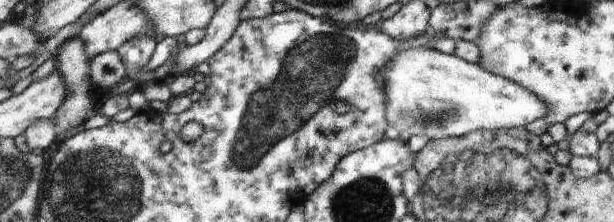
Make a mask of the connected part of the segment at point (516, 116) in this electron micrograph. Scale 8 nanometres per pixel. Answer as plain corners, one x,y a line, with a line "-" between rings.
424,47
404,49
400,54
394,55
394,59
382,69
382,77
384,77
385,91
388,93
386,111
389,125
398,129
402,137
406,138
426,135
428,141
434,141
440,138
463,136
482,129
526,127
537,119
545,118
549,113
545,100
538,99
533,91
528,91
526,87
522,87
522,84
486,71
481,64
470,63
454,54
445,54
435,49
424,49

